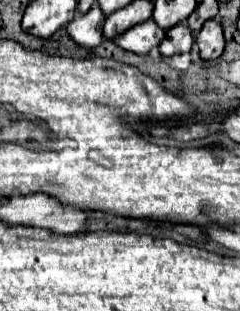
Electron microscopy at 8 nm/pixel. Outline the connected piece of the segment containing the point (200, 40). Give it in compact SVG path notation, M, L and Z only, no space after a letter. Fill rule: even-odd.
M210 19L204 23L204 27L200 29L196 43L200 47L200 57L202 59L218 59L224 51L224 35L222 35L222 27Z

